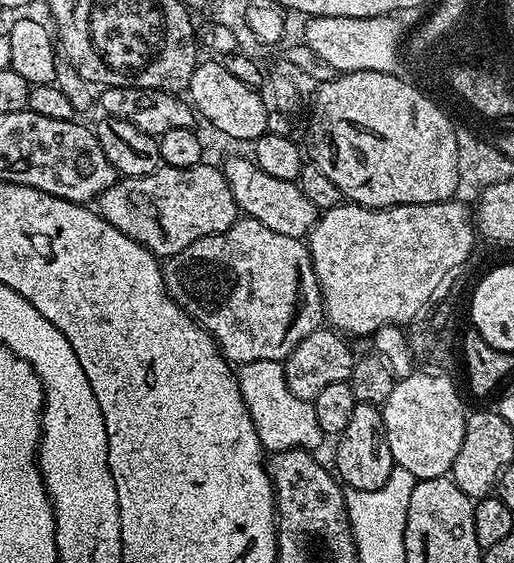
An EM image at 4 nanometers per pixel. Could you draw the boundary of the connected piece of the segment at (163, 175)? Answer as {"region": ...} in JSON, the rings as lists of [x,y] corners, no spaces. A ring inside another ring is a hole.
{"region":[[[201,162],[189,168],[161,166],[155,172],[145,176],[117,179],[116,184],[99,196],[100,216],[118,230],[122,230],[122,234],[134,238],[134,242],[143,244],[157,258],[167,258],[178,254],[178,250],[186,250],[190,242],[198,242],[198,238],[224,232],[238,219],[236,199],[226,182],[223,171],[219,167],[211,168],[211,166],[216,167],[208,162]]]}

